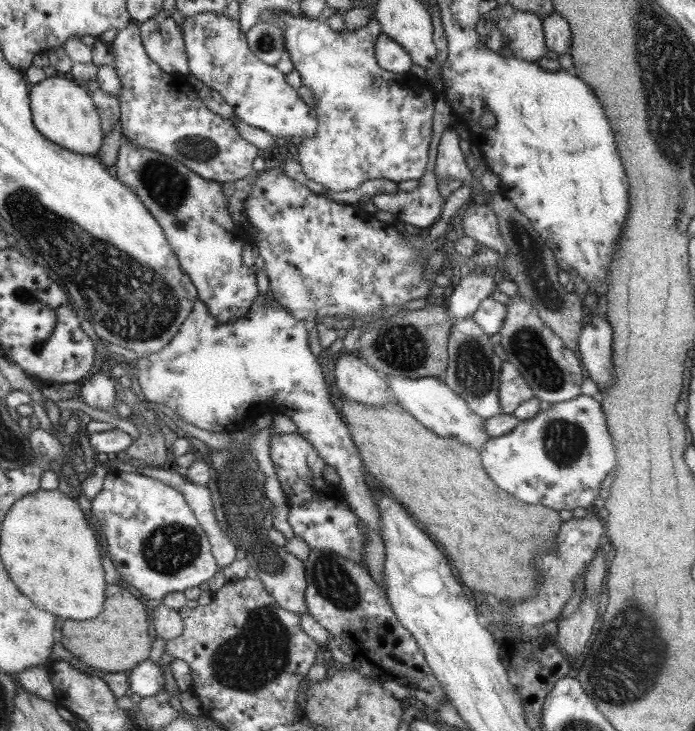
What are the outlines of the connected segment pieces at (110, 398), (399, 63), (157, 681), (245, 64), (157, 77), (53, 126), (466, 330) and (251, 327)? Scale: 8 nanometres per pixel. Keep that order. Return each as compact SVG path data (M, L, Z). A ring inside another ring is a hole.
M93 371L85 378L80 387L84 404L88 404L90 408L96 408L96 410L102 410L102 412L110 412L116 402L116 384L115 378Z
M384 33L376 41L375 57L384 70L396 74L411 72L413 62L410 54L398 42L388 38Z
M148 658L129 672L129 686L132 692L142 698L154 696L164 688L163 670L158 663Z
M208 11L185 17L182 32L188 55L189 72L198 80L202 80L210 89L222 95L224 101L234 109L238 120L249 126L260 128L272 137L288 139L298 136L304 140L316 133L318 122L315 111L299 98L297 90L286 83L284 73L275 66L270 66L256 58L248 46L247 36L240 29L239 19L231 19L226 15Z
M137 22L130 23L125 29L119 30L111 44L114 47L114 68L122 83L122 91L119 92L117 99L120 101L122 115L119 124L124 139L130 140L130 143L138 147L153 150L176 160L206 180L223 184L235 182L255 172L252 163L262 154L260 150L241 138L237 128L229 120L224 120L218 114L212 113L185 77L168 74L159 68L146 54Z
M58 75L30 85L29 98L34 127L46 139L66 150L83 156L98 157L105 133L91 97L92 94L84 84Z
M473 316L454 323L448 340L449 361L443 381L462 397L474 414L489 419L502 413L500 378L503 360L494 352L490 336L476 324Z
M262 292L252 302L250 310L238 325L218 322L217 318L210 314L206 303L198 299L180 330L160 352L140 355L135 361L138 384L146 401L164 404L184 422L210 432L230 434L242 431L246 427L246 422L256 421L256 418L263 413L283 413L294 421L297 432L314 446L318 456L326 462L326 465L332 466L339 474L341 481L337 488L344 494L349 508L363 521L363 524L382 534L380 510L376 506L374 496L364 483L362 457L352 441L350 427L346 425L342 415L330 400L320 359L314 356L308 346L309 330L308 323L294 318L286 308L282 308L278 302Z

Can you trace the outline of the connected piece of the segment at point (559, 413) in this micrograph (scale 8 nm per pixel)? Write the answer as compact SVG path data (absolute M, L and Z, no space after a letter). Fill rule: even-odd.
M580 395L568 401L551 404L534 418L519 421L514 430L498 438L491 437L480 448L480 459L488 476L502 490L529 505L542 505L557 511L585 508L595 510L601 503L610 476L616 468L616 448L610 436L601 401Z

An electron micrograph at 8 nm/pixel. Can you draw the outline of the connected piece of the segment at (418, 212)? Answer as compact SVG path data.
M432 154L426 173L422 175L418 186L410 192L398 189L395 193L380 193L369 197L377 210L391 212L406 222L410 229L419 231L433 226L446 202L444 196L438 191L437 180L432 173L434 160L437 159Z

